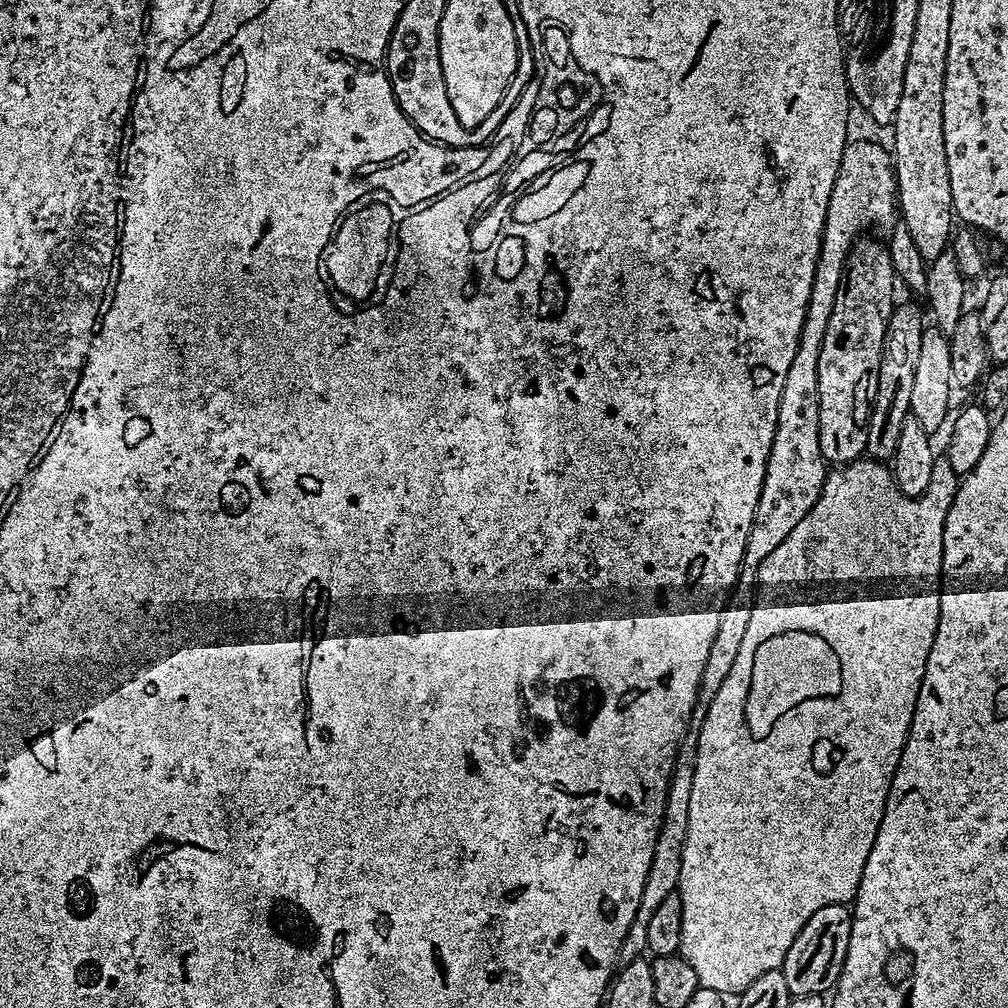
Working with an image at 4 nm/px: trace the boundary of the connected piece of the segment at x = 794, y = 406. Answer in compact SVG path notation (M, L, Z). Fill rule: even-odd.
M852 138L842 150L842 162L834 178L834 190L830 190L830 202L826 206L826 222L822 230L818 266L814 270L814 286L810 290L810 302L806 306L806 318L802 322L798 350L794 354L794 362L790 362L786 383L782 385L774 442L770 446L762 494L758 498L750 538L746 542L746 554L742 558L740 579L736 581L736 585L720 608L718 634L714 634L710 655L706 657L706 666L702 670L700 693L696 696L696 705L686 734L676 751L676 764L672 768L664 803L664 817L654 844L654 858L650 858L650 874L646 874L646 886L642 886L638 914L634 914L634 922L626 932L626 938L620 947L621 965L639 960L648 952L646 929L650 926L650 917L665 898L670 898L670 894L679 889L682 850L686 846L686 826L690 822L690 790L694 787L698 734L710 702L714 702L714 694L722 690L722 682L726 682L726 674L730 674L734 658L738 658L738 649L742 647L742 638L746 634L746 626L750 623L750 614L754 614L758 595L756 571L779 544L786 542L790 530L794 530L794 526L798 526L798 522L802 522L802 518L810 514L814 502L818 502L822 494L826 461L818 442L818 354L826 322L830 322L830 310L838 294L840 275L844 272L844 260L854 241L861 234L867 233L864 232L867 228L877 228L878 231L887 233L898 222L898 189L893 168L894 160L889 149L885 145L884 148L872 140Z

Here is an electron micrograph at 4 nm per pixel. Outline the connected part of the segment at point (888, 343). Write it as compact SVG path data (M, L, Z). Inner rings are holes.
M897 303L888 319L882 342L882 358L878 366L878 386L874 394L872 413L868 419L867 455L873 460L891 461L894 450L898 450L898 433L902 430L902 422L906 422L910 414L910 394L914 387L914 373L918 367L922 338L926 331L925 313L922 308L921 312L916 304Z

